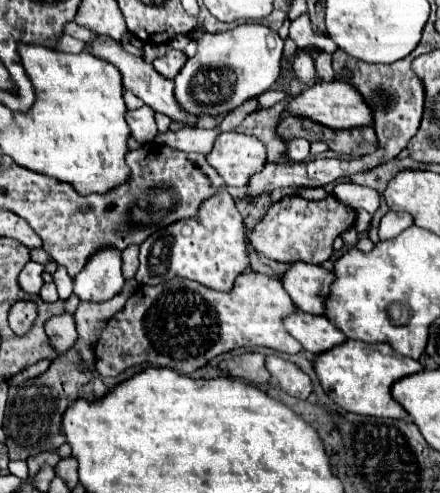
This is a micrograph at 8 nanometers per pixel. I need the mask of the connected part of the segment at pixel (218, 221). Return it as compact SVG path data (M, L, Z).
M226 188L204 200L198 216L178 220L160 232L152 234L140 244L140 268L136 272L138 284L162 284L176 276L196 280L208 288L226 292L234 278L248 270L248 254L244 240L244 222Z

